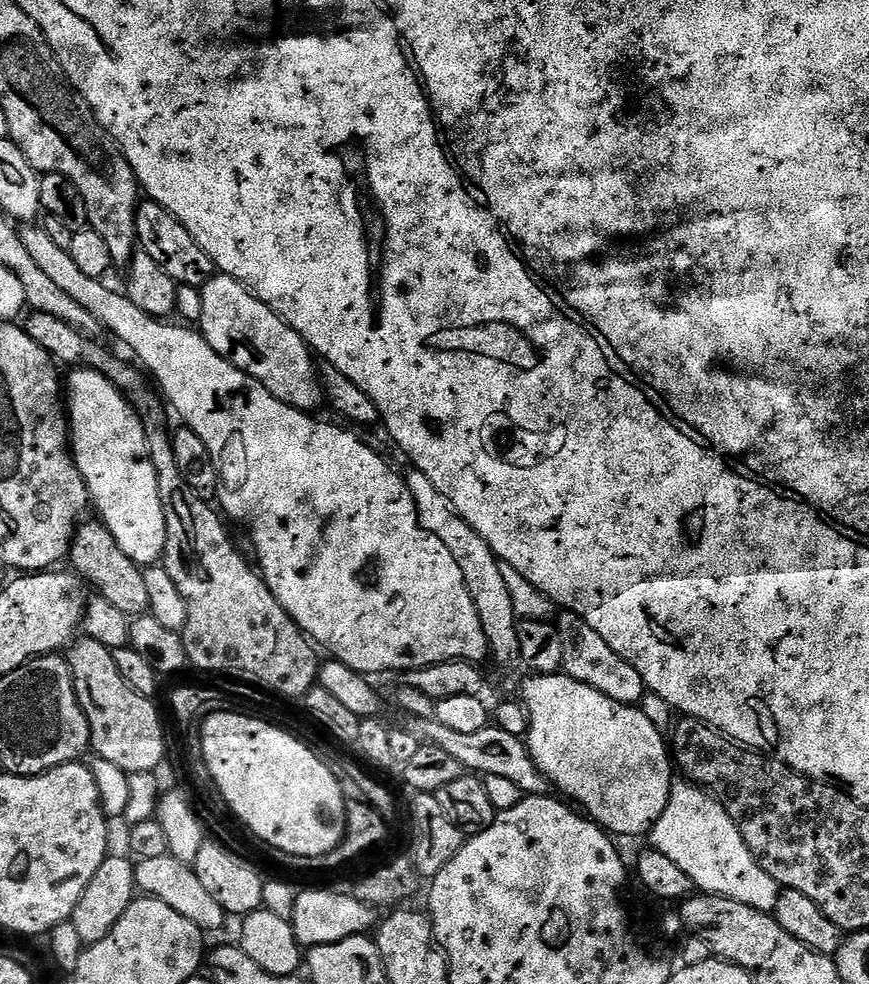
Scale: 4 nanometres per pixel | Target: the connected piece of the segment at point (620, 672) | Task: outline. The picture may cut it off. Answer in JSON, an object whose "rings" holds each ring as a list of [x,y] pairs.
{"rings":[[[561,611],[560,620],[555,621],[558,634],[562,638],[562,672],[586,686],[598,690],[598,694],[606,694],[606,698],[614,698],[614,702],[622,702],[633,706],[639,705],[646,691],[642,678],[630,662],[626,662],[606,642],[602,642],[602,634],[595,632],[580,616],[573,612]]]}

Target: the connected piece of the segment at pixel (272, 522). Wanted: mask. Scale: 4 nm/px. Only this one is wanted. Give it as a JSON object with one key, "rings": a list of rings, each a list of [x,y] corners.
{"rings":[[[24,226],[19,229],[19,233],[22,238],[22,246],[26,246],[26,250],[30,250],[30,258],[34,258],[35,264],[65,294],[70,294],[70,298],[74,298],[74,302],[78,302],[78,306],[82,306],[82,310],[90,310],[90,314],[94,314],[94,318],[100,323],[101,329],[108,331],[109,328],[114,335],[120,338],[121,342],[141,360],[139,363],[146,369],[147,375],[154,381],[155,387],[162,393],[163,399],[170,405],[171,411],[173,413],[176,411],[184,419],[181,421],[186,427],[194,430],[194,434],[198,434],[198,438],[202,438],[202,442],[206,442],[220,479],[216,487],[219,511],[229,521],[232,519],[234,523],[244,527],[245,534],[252,539],[252,548],[256,551],[257,561],[255,560],[255,563],[258,565],[260,575],[264,577],[266,586],[274,594],[274,598],[278,598],[282,610],[286,610],[286,614],[290,614],[292,621],[301,628],[309,641],[315,642],[321,649],[324,647],[331,659],[341,660],[343,664],[350,666],[356,672],[365,674],[373,674],[372,672],[407,674],[416,668],[445,664],[447,660],[480,662],[483,656],[489,655],[488,639],[482,634],[482,622],[478,622],[478,610],[474,610],[474,602],[470,602],[470,594],[466,590],[466,582],[462,582],[462,570],[458,570],[458,562],[454,562],[450,550],[446,550],[446,546],[442,542],[438,542],[438,538],[434,538],[434,534],[430,534],[416,519],[414,498],[410,494],[405,477],[399,476],[370,445],[363,444],[354,433],[347,432],[347,430],[352,431],[347,427],[344,429],[339,428],[336,424],[323,424],[322,421],[315,420],[317,418],[315,415],[300,412],[294,406],[274,398],[274,394],[270,394],[270,390],[266,390],[266,386],[262,386],[262,382],[250,378],[226,358],[217,354],[195,327],[185,326],[180,322],[168,324],[172,322],[154,318],[150,314],[138,310],[138,306],[134,306],[134,302],[130,302],[128,295],[120,293],[119,296],[114,289],[107,288],[107,283],[104,280],[86,278],[86,274],[82,274],[82,270],[78,270],[74,258],[70,258],[70,254],[66,250],[60,249],[52,241],[50,234],[46,234],[43,226]]]}

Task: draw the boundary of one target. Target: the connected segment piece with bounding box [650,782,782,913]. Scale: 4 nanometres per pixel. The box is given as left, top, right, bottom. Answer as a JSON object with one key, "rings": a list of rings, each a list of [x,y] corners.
{"rings":[[[691,782],[673,783],[670,802],[666,802],[666,810],[662,810],[662,818],[658,818],[652,828],[650,839],[651,847],[671,858],[701,893],[725,896],[767,913],[771,913],[778,902],[780,885],[758,866],[754,854],[750,854],[746,842],[742,842],[742,834],[738,834],[738,826],[734,826],[730,814],[726,814],[715,796]]]}

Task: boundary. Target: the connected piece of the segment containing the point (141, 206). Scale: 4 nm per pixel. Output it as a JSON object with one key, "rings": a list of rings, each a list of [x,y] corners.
{"rings":[[[144,198],[137,203],[136,238],[142,251],[150,254],[150,258],[154,258],[154,262],[158,262],[158,266],[162,266],[162,270],[166,270],[166,274],[170,274],[170,278],[174,278],[177,285],[185,284],[203,289],[206,281],[217,275],[216,263],[204,253],[202,246],[198,246],[198,242],[194,242],[190,230],[186,230],[186,226],[182,226],[182,222],[178,222],[178,218],[174,218],[174,214],[167,212],[158,202]]]}

